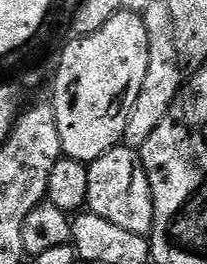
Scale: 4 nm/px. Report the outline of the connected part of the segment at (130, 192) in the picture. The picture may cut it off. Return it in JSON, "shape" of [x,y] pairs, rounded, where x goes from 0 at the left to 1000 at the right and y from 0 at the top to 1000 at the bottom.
{"shape":[[[604,553],[546,561],[425,625],[415,788],[483,826],[522,826],[522,841],[546,841],[594,871],[720,898],[744,837],[734,705],[715,689],[686,595],[652,564]]]}

